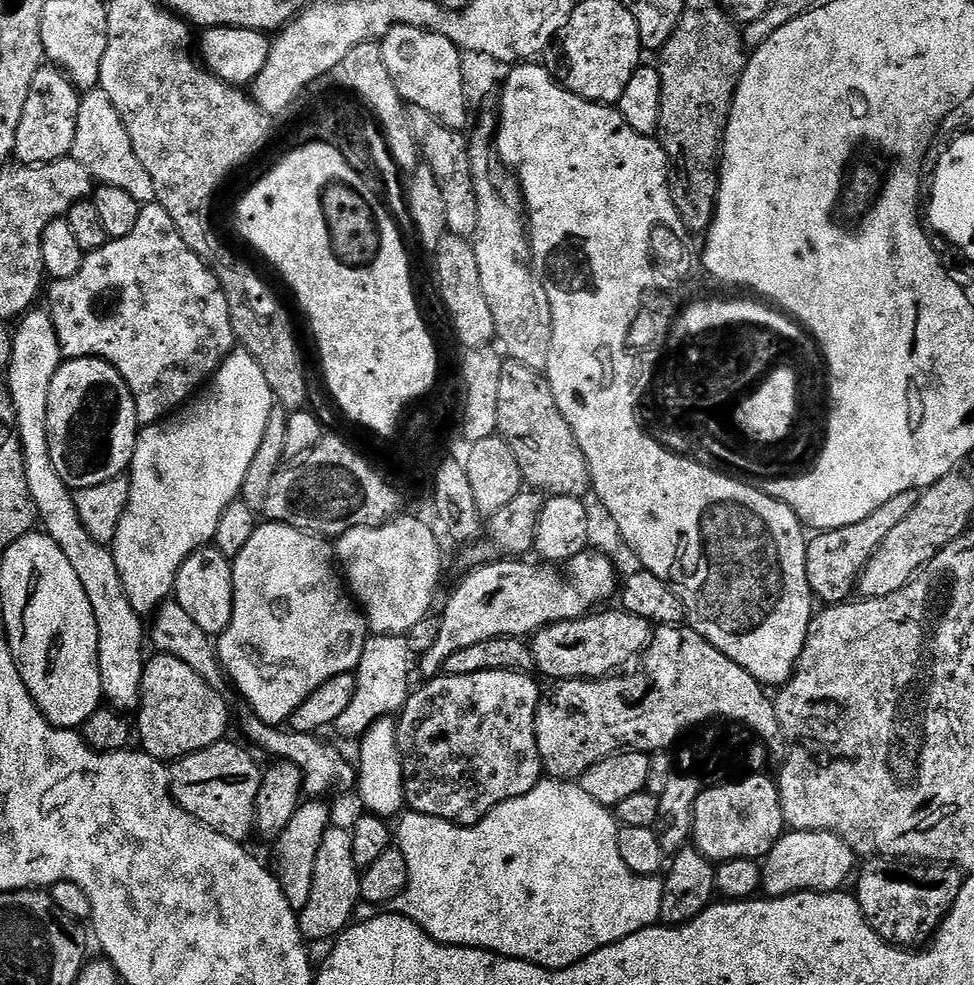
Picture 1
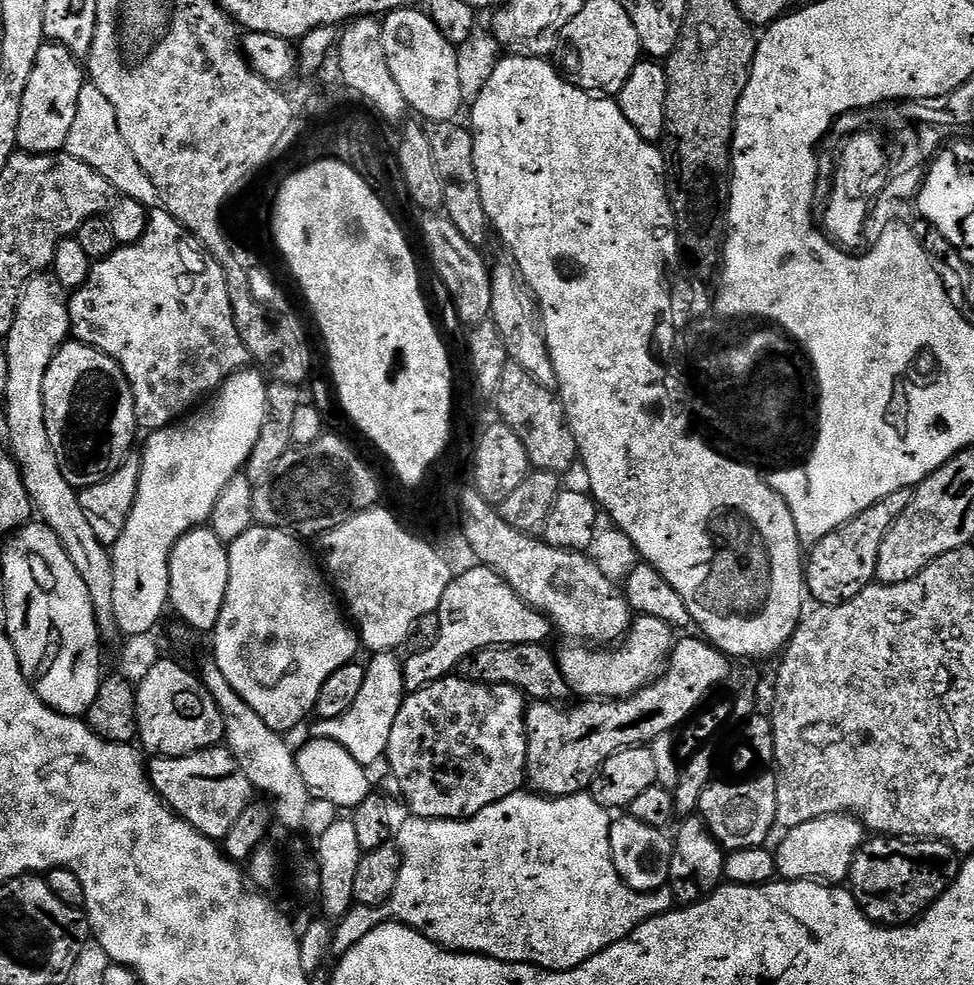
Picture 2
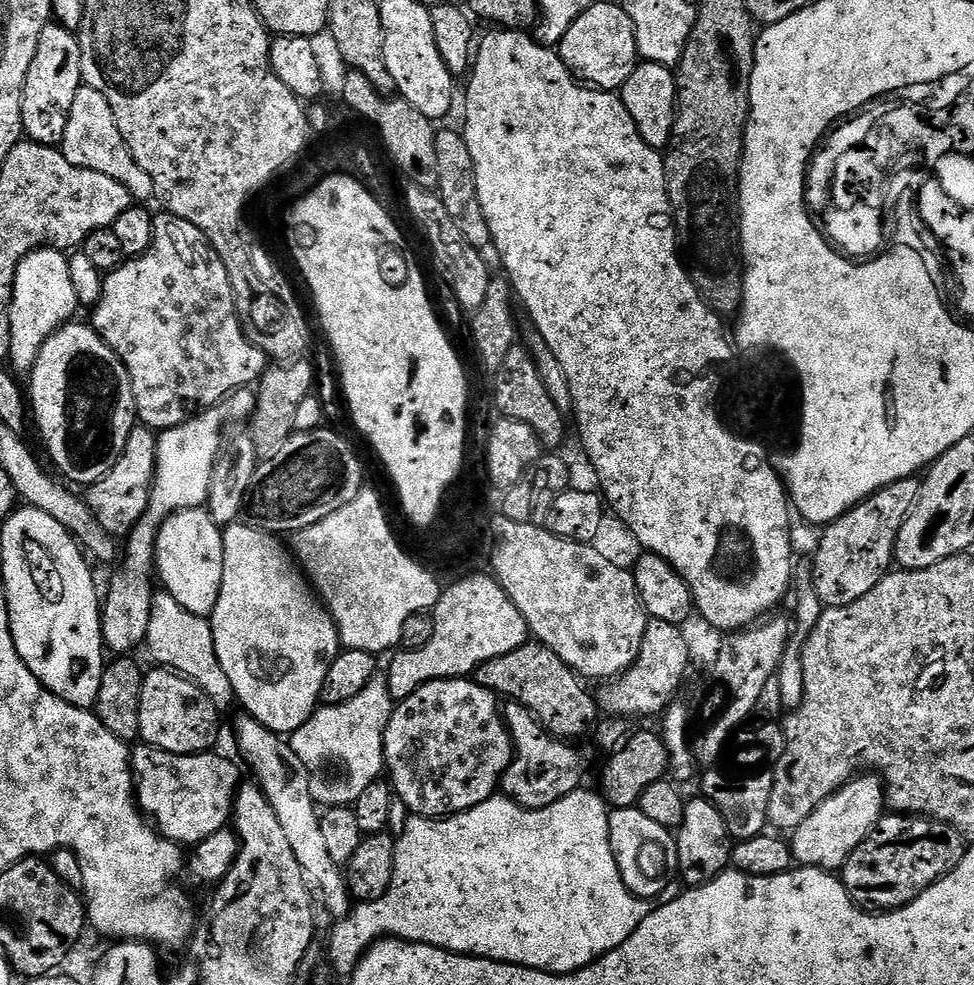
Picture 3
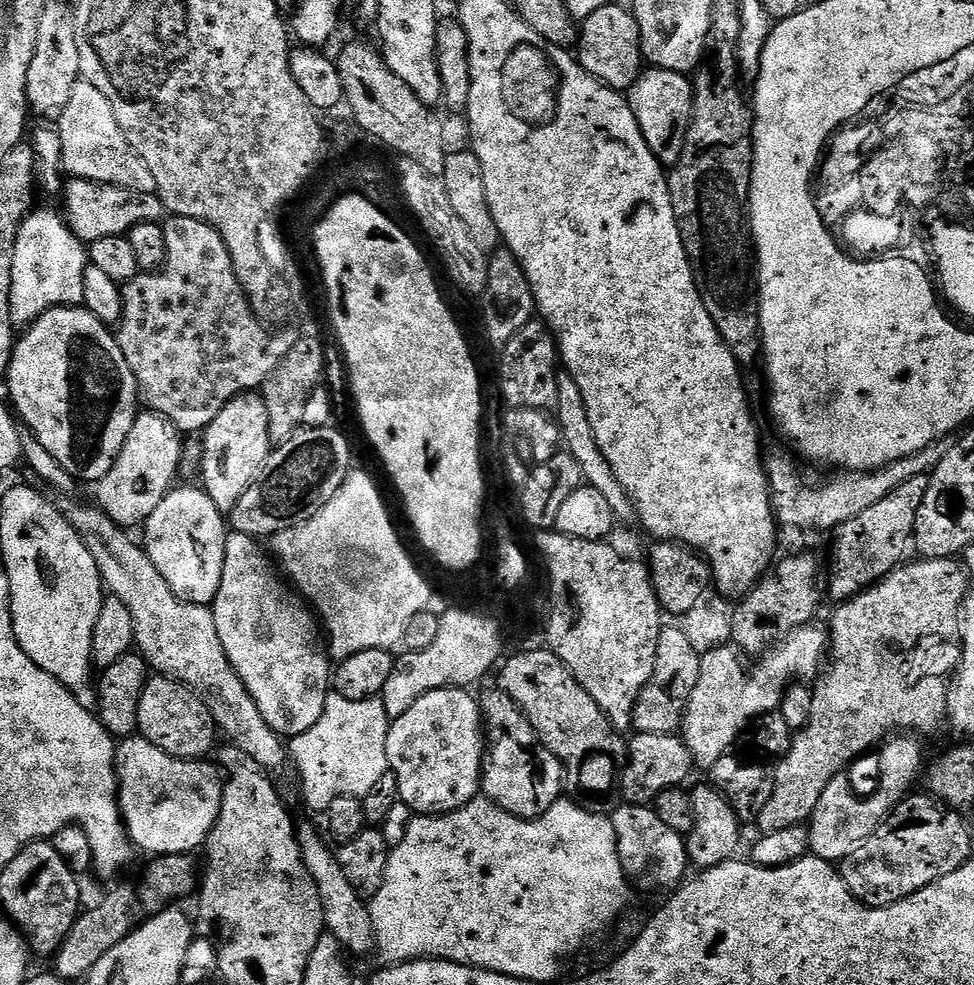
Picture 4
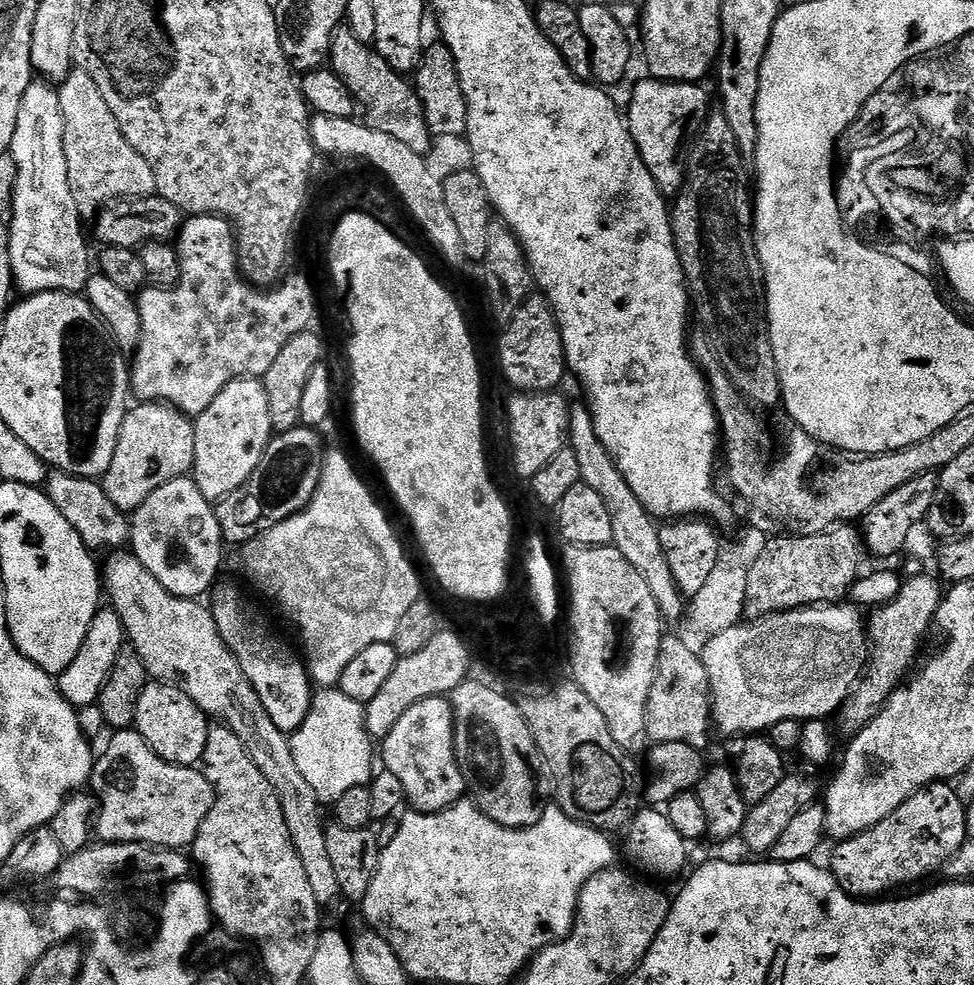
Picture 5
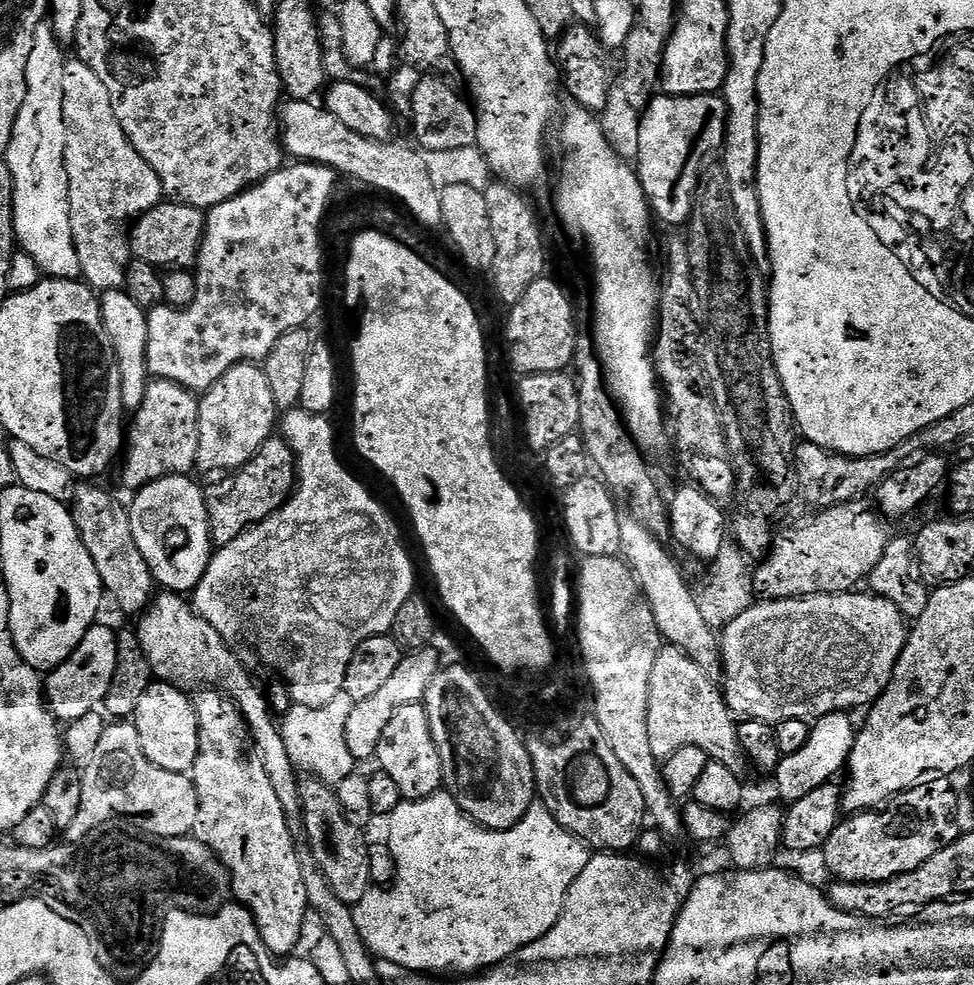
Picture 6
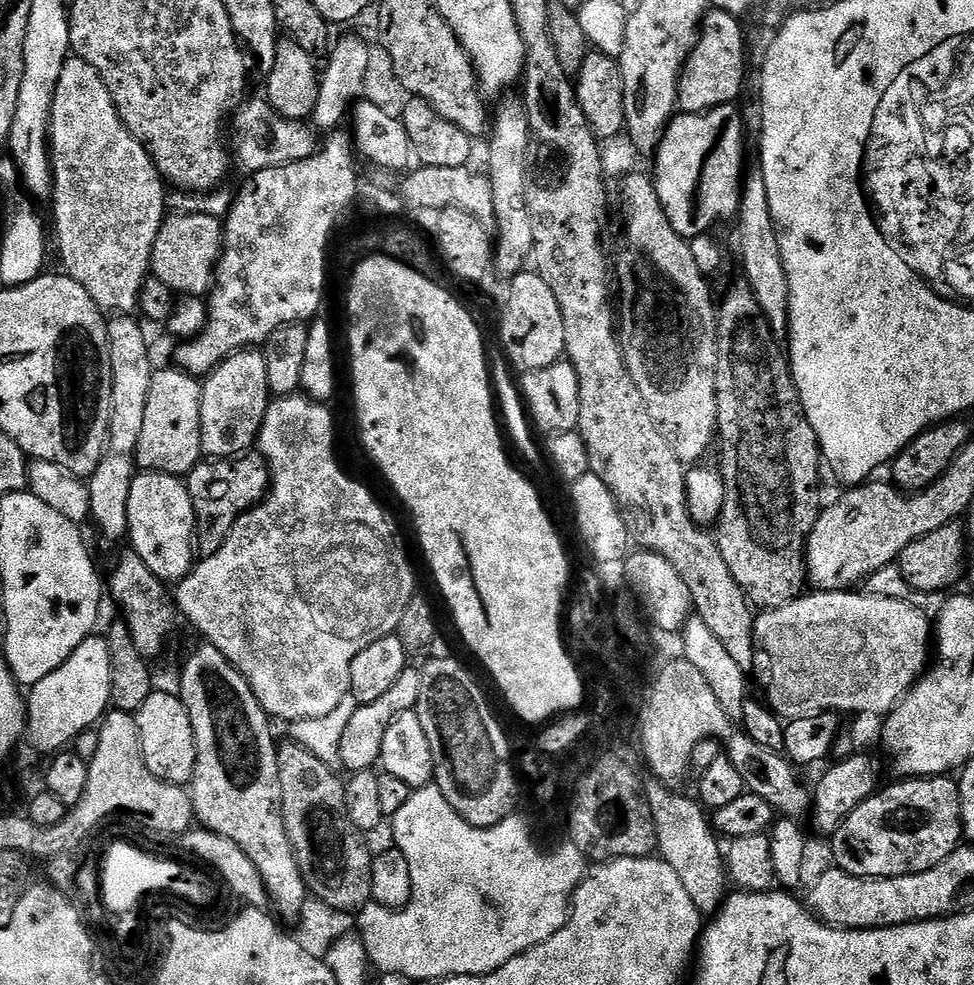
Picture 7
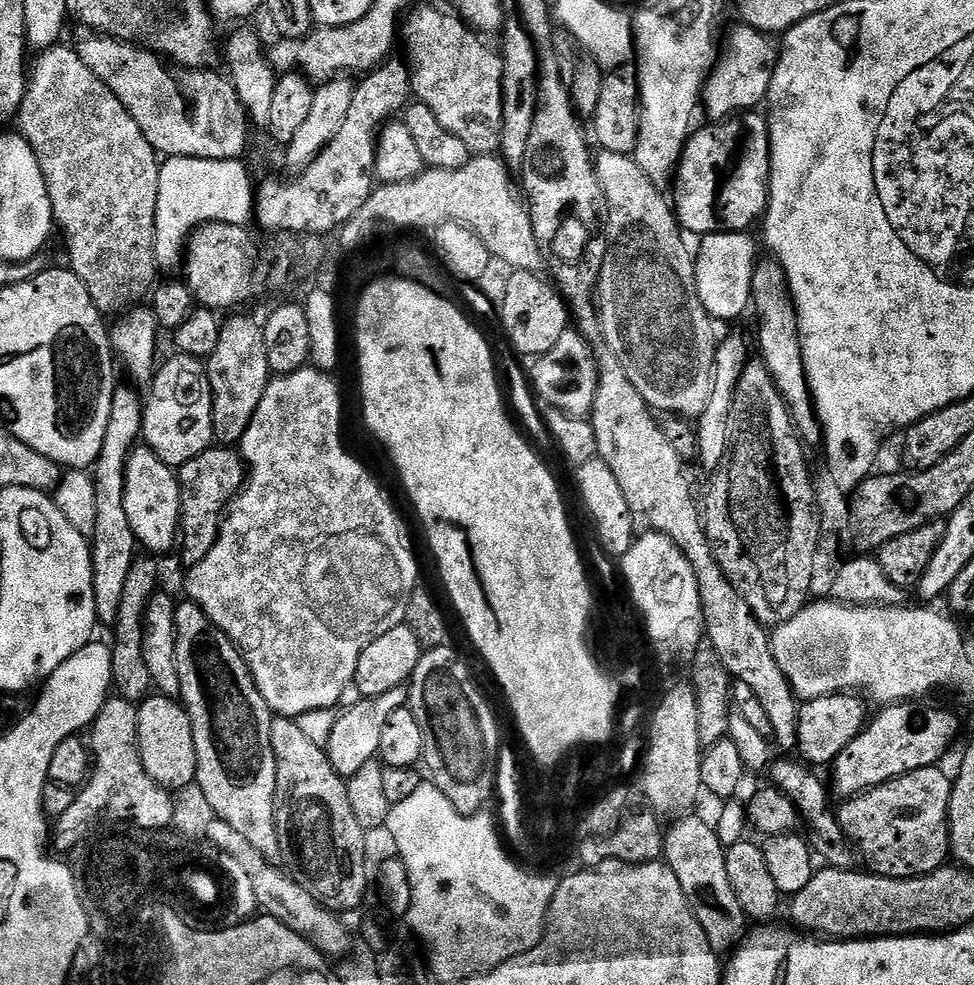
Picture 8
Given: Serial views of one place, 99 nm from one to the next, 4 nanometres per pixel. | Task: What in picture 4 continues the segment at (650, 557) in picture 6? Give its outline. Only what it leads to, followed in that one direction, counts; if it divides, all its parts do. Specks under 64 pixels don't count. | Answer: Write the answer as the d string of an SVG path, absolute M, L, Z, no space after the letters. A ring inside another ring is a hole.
M557 375L556 381L558 382L558 406L554 419L560 428L563 451L569 452L578 462L578 466L582 466L585 485L598 490L598 494L602 494L606 502L610 502L617 521L624 522L628 519L631 521L634 516L632 500L626 494L626 490L622 490L622 482L614 478L614 470L610 470L610 462L606 462L602 450L598 450L598 442L594 438L594 430L590 430L590 418L586 414L586 402L582 402L582 390L578 390L574 378L570 375Z

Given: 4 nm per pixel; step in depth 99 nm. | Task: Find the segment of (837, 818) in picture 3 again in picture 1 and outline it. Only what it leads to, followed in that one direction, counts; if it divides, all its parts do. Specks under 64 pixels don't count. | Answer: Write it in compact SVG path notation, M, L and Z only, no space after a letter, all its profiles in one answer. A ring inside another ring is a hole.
M788 830L764 857L760 886L763 895L768 898L789 896L795 892L835 892L845 887L848 875L850 880L857 864L856 853L832 832Z

